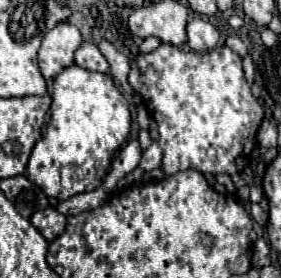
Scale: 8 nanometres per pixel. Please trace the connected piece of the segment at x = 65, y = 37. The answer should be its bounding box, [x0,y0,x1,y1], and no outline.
[39,22,83,80]

